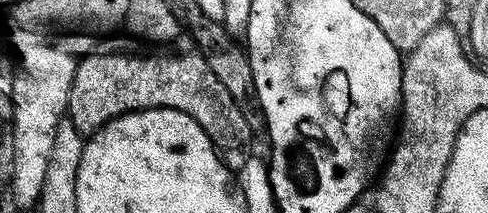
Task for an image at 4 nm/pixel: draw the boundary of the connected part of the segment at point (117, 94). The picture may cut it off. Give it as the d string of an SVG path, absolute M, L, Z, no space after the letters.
M109 40L106 44L100 44L98 43L78 60L75 78L71 82L67 120L68 123L75 126L75 130L81 133L82 137L92 136L107 121L125 116L128 112L142 112L148 108L170 108L187 114L187 118L195 118L195 122L199 122L199 126L203 126L207 138L222 157L230 158L229 156L241 155L244 157L250 151L255 139L247 126L246 119L235 106L235 101L228 94L223 82L219 82L219 78L215 78L211 66L207 66L203 54L196 48L192 46L186 46L186 48L161 48L165 46L136 48L129 40Z

